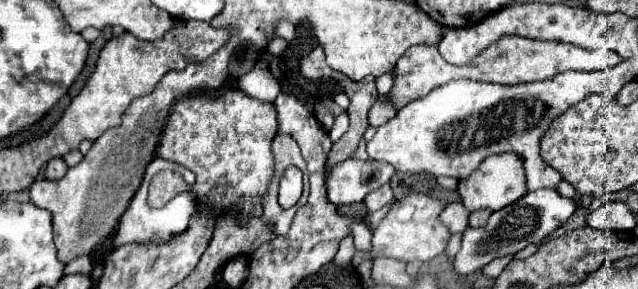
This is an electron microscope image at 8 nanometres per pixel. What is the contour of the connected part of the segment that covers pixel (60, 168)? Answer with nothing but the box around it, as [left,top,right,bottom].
[45,158,67,180]

